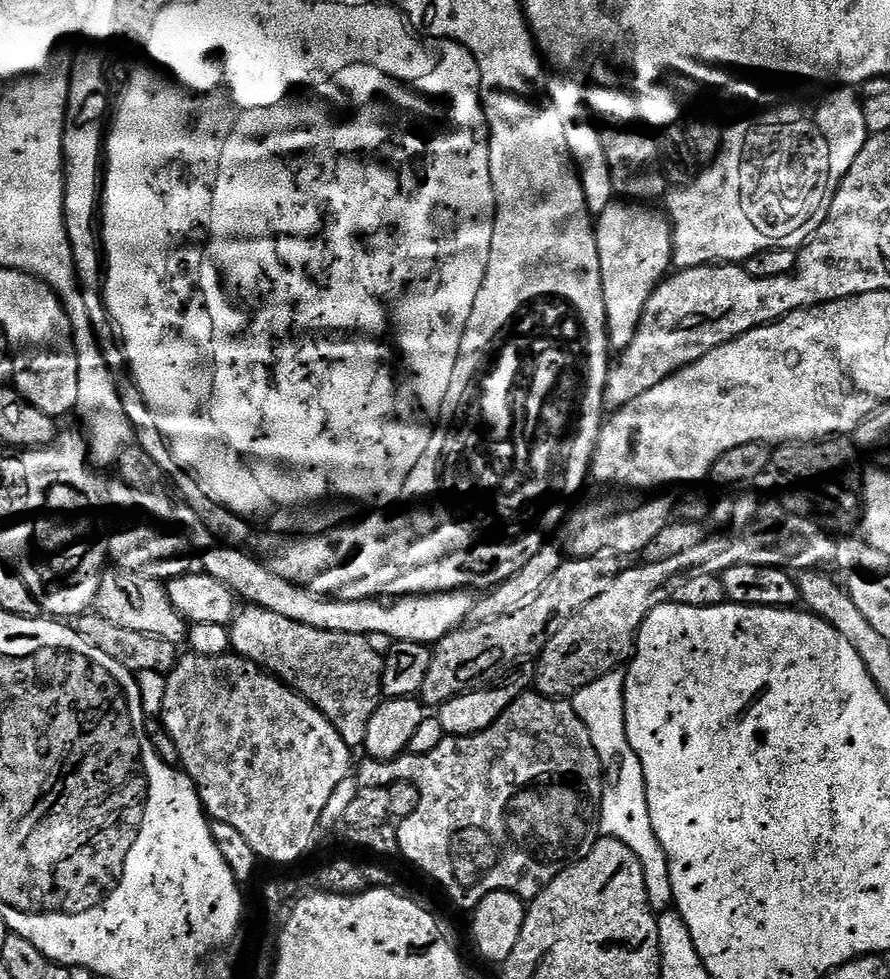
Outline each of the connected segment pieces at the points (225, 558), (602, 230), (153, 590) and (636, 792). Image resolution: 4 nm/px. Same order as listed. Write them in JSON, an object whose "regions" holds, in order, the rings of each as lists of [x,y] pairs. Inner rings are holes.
{"regions":[[[[220,547],[224,548],[208,548],[204,552],[203,571],[207,576],[228,588],[232,595],[245,605],[261,608],[270,614],[282,614],[282,618],[290,618],[290,622],[302,622],[302,626],[314,626],[314,630],[354,634],[365,638],[389,636],[389,641],[401,644],[435,646],[450,633],[457,631],[471,617],[474,607],[474,600],[468,597],[471,595],[459,591],[407,596],[392,603],[381,602],[376,598],[371,600],[323,598],[313,592],[297,588],[295,584],[289,584],[280,576],[273,575],[263,563],[257,562],[251,555],[243,556],[240,553],[243,551],[237,547]]],[[[613,202],[606,211],[599,213],[595,225],[606,302],[608,343],[618,354],[630,346],[646,302],[656,285],[665,279],[672,264],[671,223],[663,211],[655,212],[652,208],[655,207],[640,202]]],[[[116,570],[105,571],[100,578],[94,612],[106,622],[112,622],[122,630],[132,630],[134,634],[153,636],[177,646],[188,639],[188,621],[174,610],[165,585],[155,580],[133,578]]],[[[617,670],[590,682],[590,686],[578,690],[571,697],[570,703],[586,726],[590,742],[594,742],[594,750],[598,750],[602,773],[599,831],[607,839],[625,844],[634,854],[634,858],[638,858],[653,912],[667,912],[673,907],[668,859],[650,822],[642,762],[638,762],[638,754],[634,754],[634,746],[630,746],[630,738],[626,734],[624,672]]]]}

